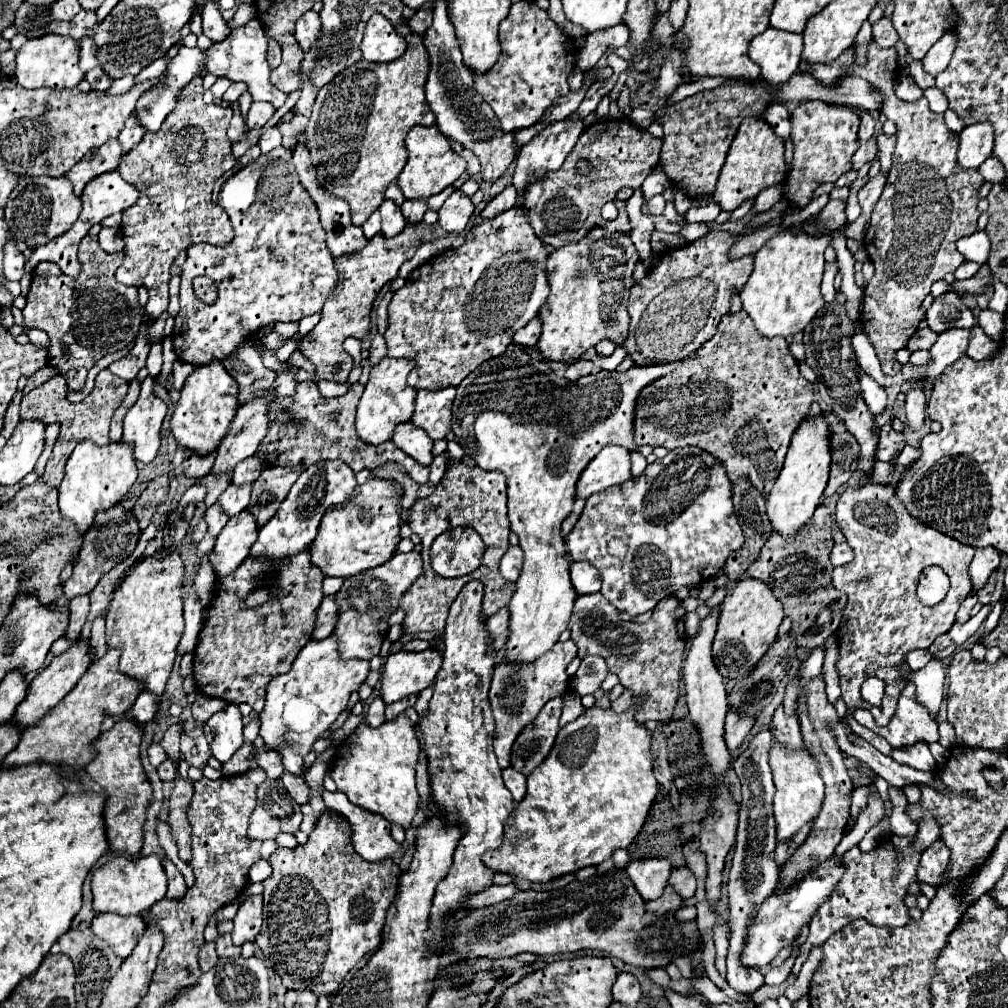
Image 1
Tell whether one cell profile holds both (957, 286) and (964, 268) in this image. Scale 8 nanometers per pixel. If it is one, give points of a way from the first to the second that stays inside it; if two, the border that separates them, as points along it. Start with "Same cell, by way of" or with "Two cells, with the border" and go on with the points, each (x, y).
Two cells, with the border (954, 279), (968, 280), (972, 278), (979, 272), (981, 265)

